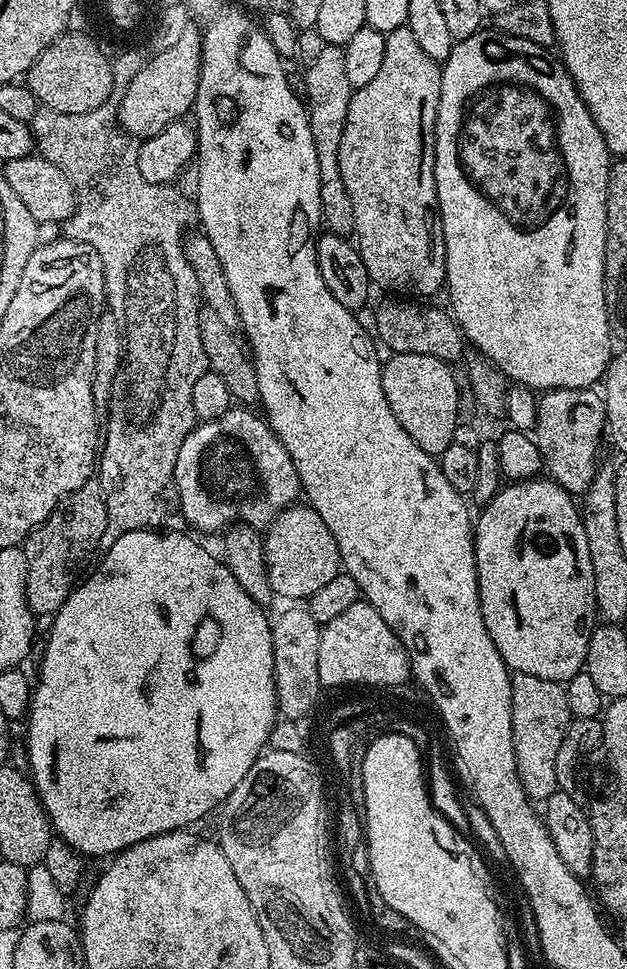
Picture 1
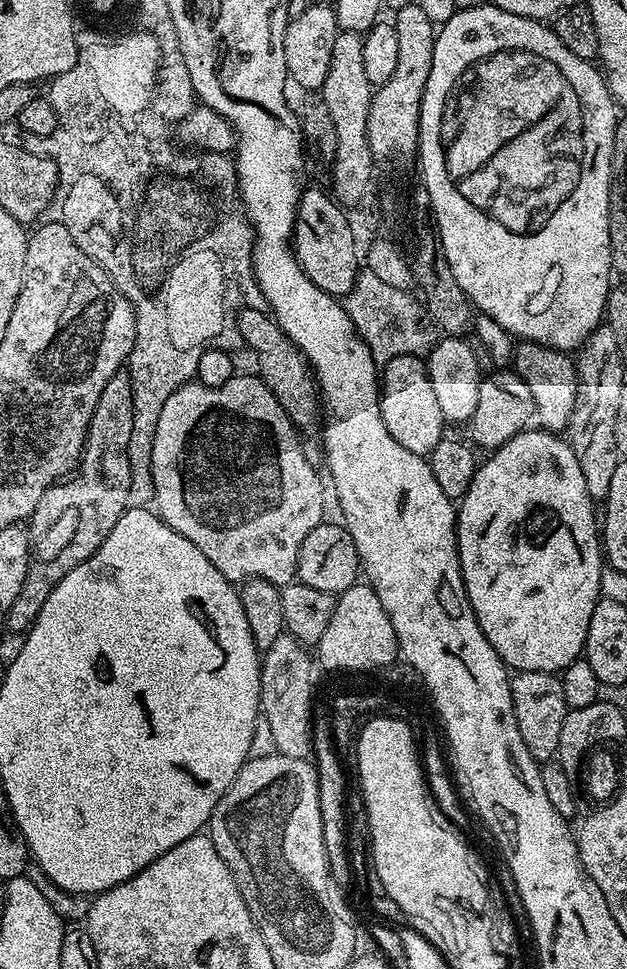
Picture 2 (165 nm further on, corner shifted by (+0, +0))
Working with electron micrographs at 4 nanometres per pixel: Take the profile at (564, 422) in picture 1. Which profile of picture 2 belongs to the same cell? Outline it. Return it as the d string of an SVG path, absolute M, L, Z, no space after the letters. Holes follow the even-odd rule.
M520 342L514 348L514 371L526 386L530 386L530 395L536 407L535 423L545 432L563 433L572 420L578 394L575 359L567 352Z

